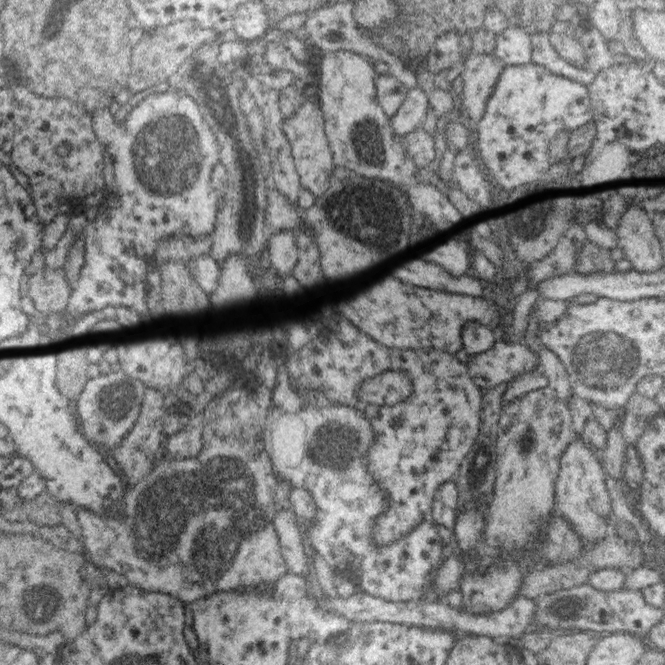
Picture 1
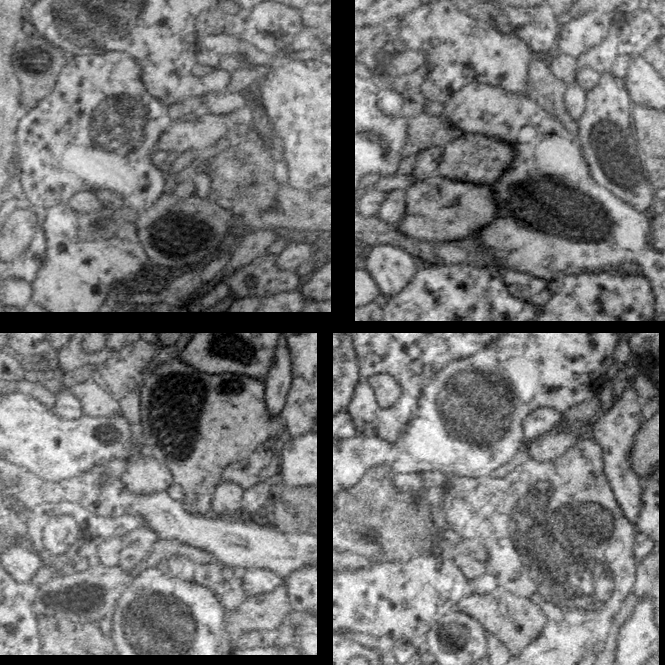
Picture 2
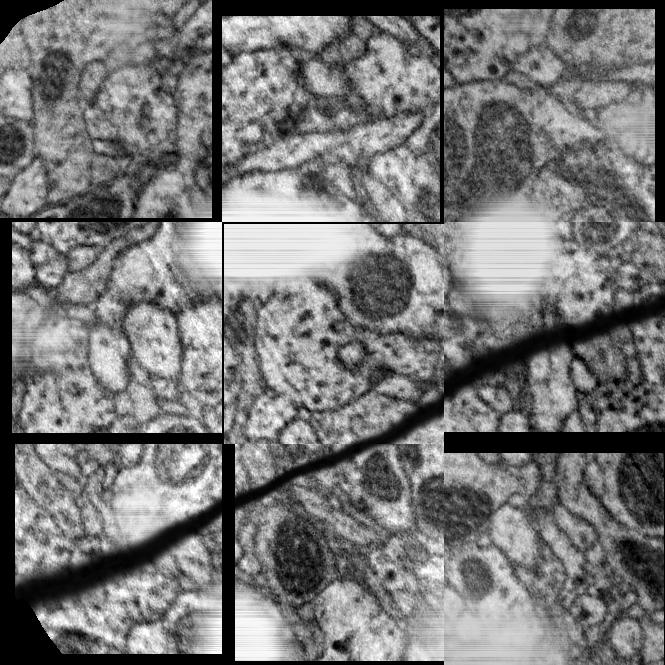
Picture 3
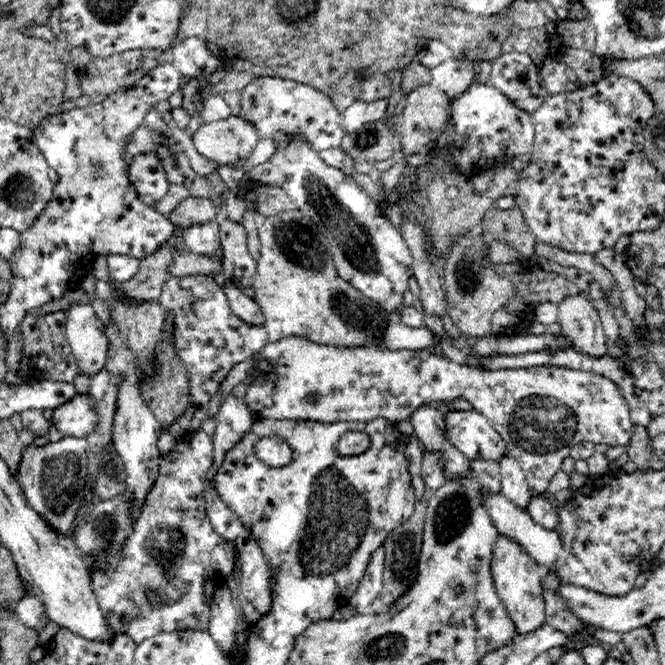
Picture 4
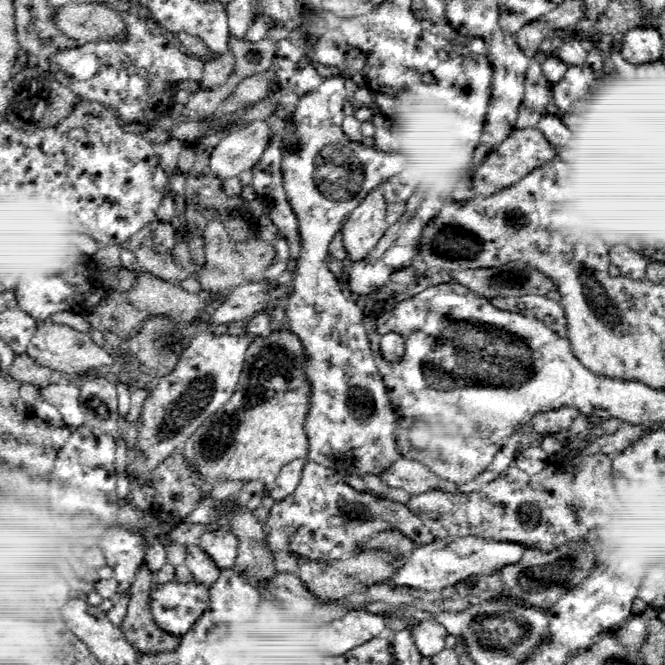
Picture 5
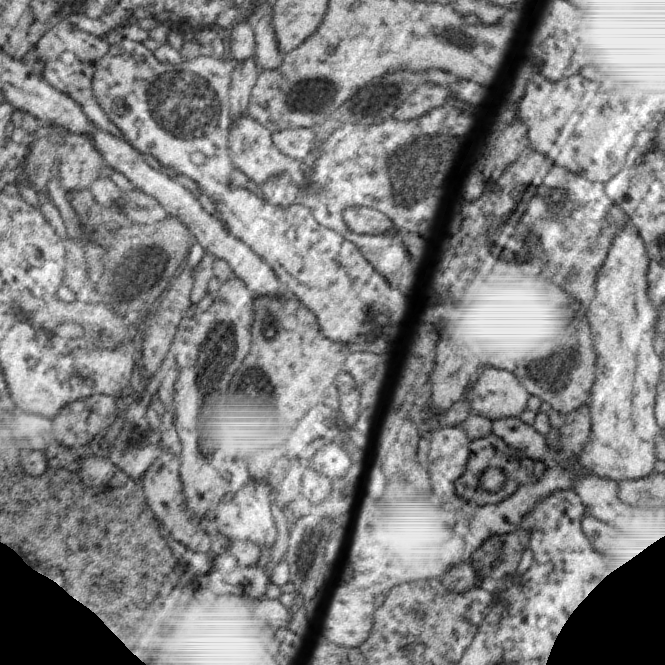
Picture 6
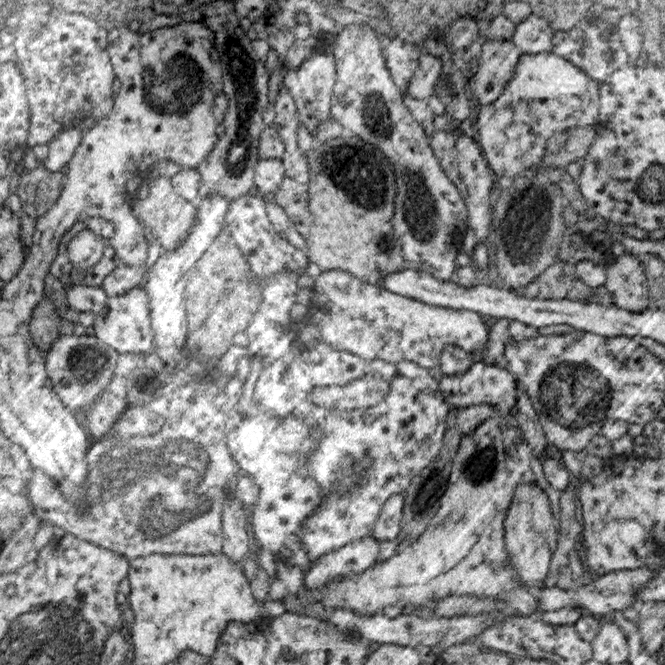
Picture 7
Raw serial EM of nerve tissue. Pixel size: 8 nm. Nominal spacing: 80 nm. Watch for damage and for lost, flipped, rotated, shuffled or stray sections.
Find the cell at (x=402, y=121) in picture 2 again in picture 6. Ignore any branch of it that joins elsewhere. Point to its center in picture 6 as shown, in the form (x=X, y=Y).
(x=167, y=111)

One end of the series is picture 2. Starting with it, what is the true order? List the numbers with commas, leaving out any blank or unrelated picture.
2, 3, 1, 7, 6, 4, 5

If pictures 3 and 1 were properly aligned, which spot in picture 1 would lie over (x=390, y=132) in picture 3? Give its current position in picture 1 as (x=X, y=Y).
(x=258, y=592)

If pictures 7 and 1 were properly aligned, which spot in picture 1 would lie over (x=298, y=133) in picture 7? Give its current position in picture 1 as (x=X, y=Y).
(x=298, y=188)

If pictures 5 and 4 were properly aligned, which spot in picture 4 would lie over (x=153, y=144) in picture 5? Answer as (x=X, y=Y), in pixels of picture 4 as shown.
(x=606, y=249)

